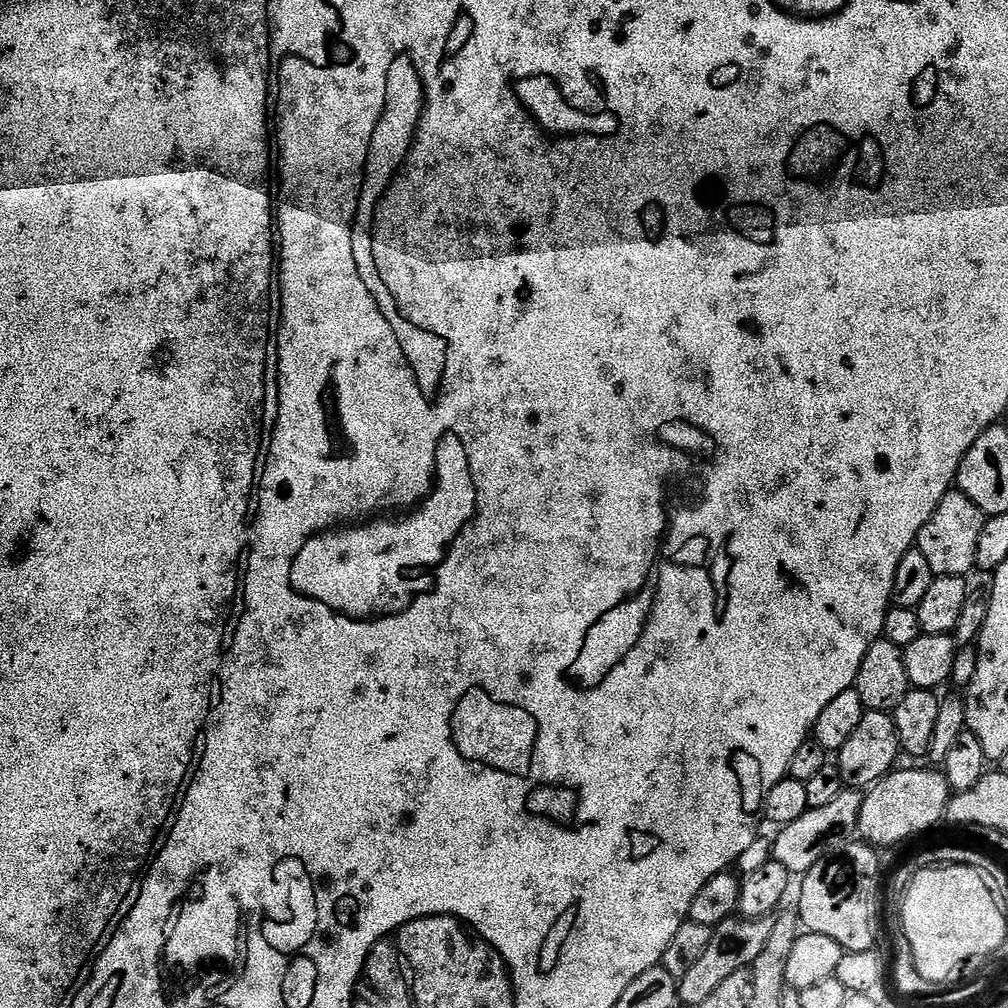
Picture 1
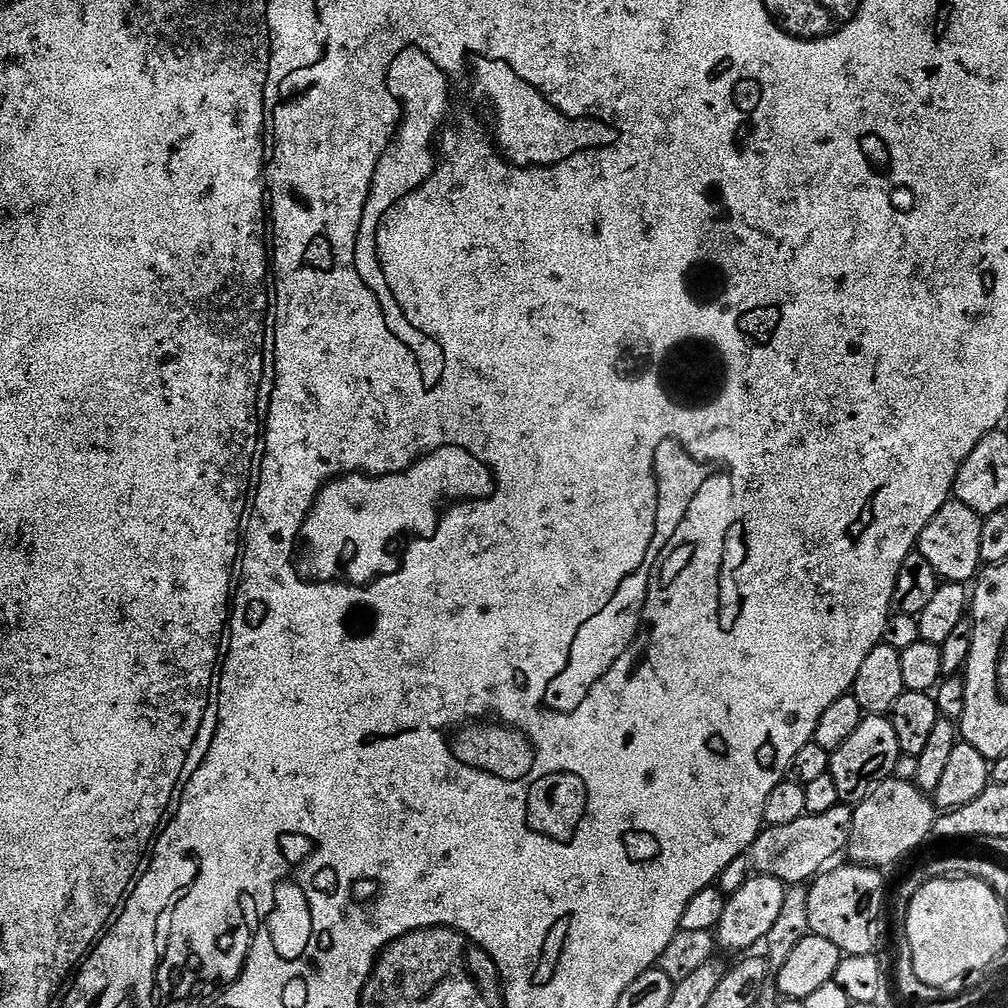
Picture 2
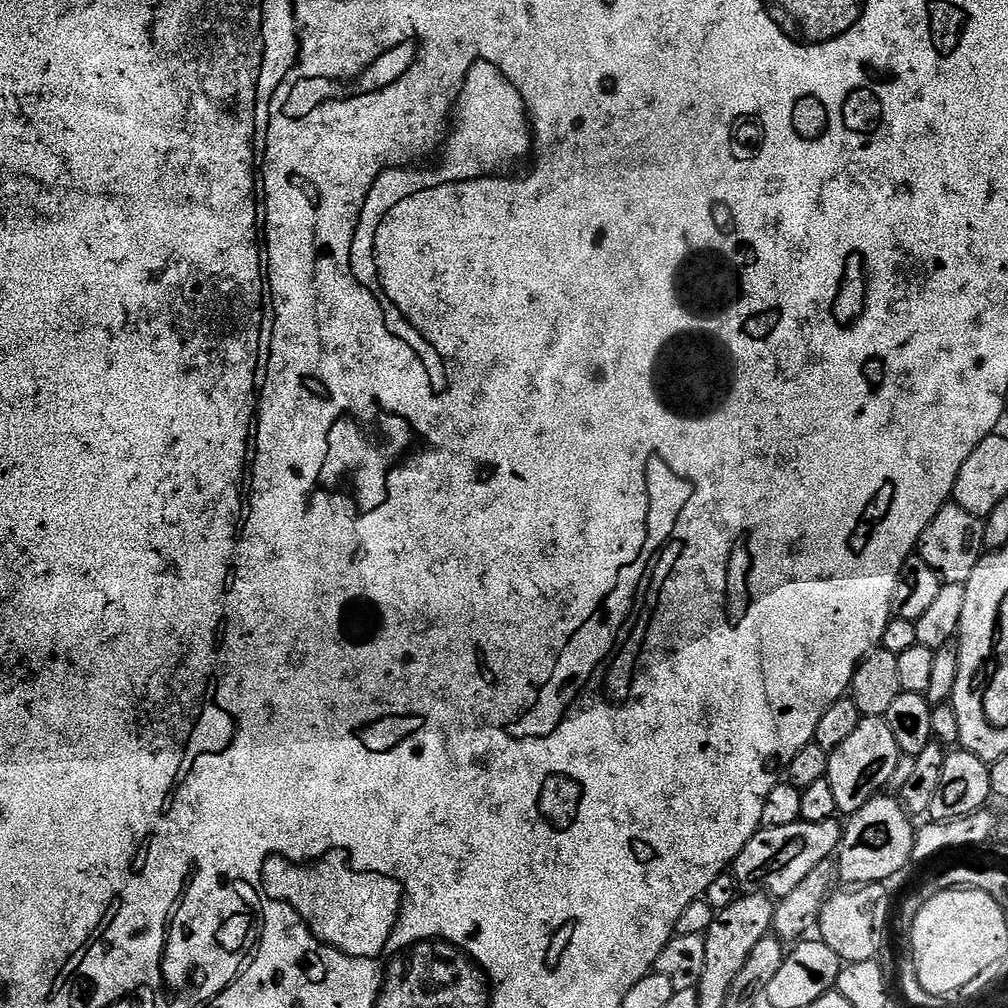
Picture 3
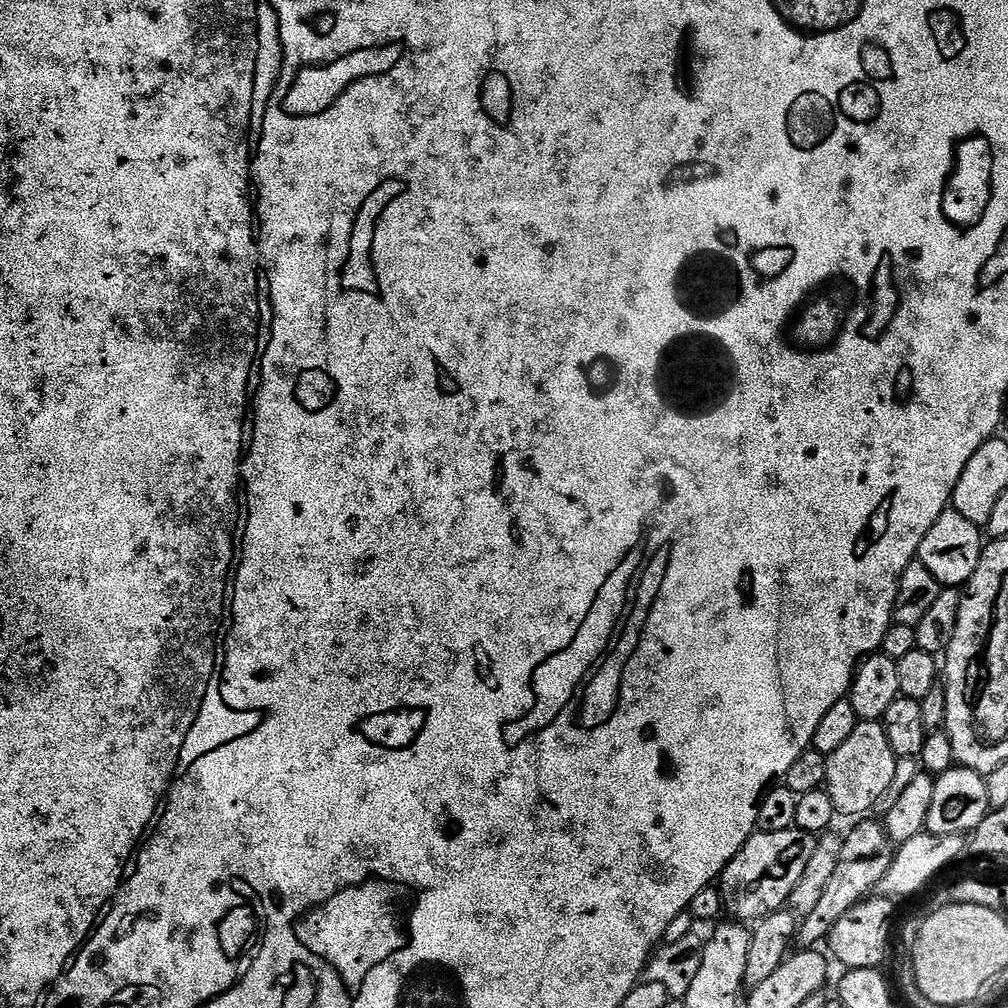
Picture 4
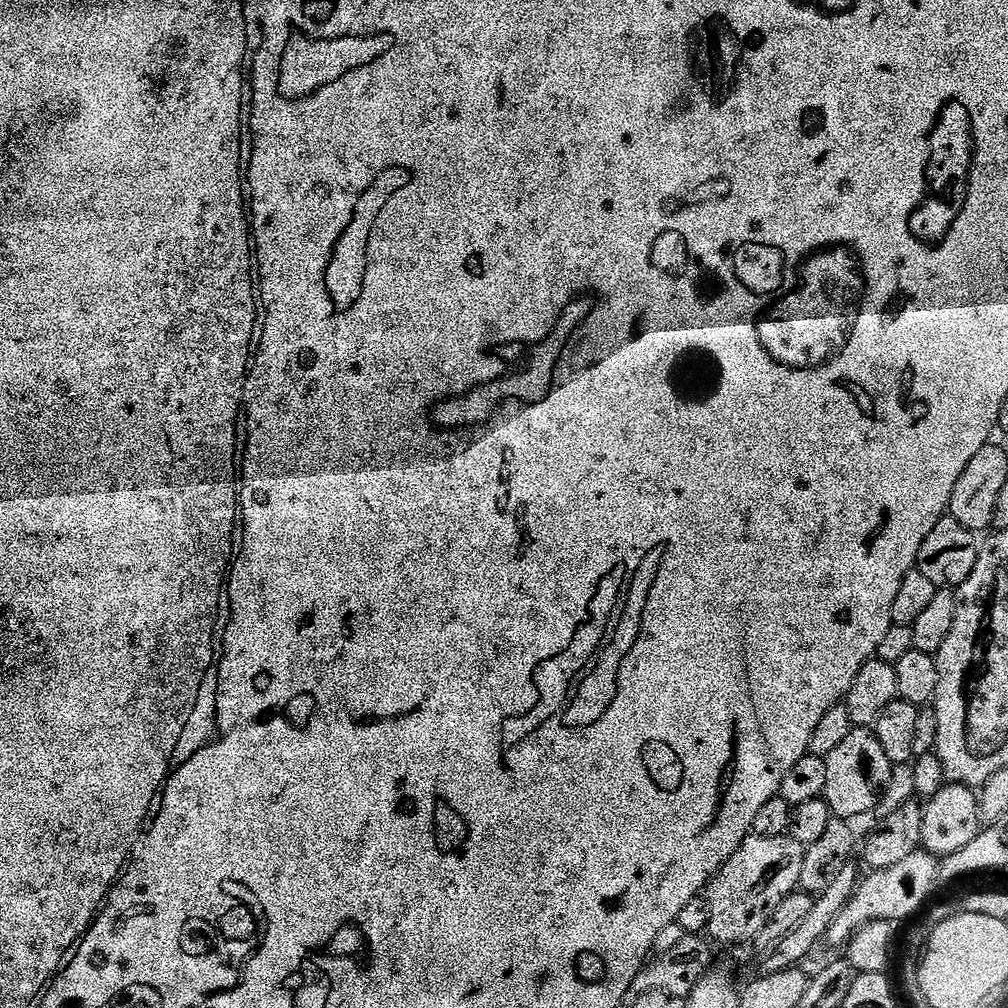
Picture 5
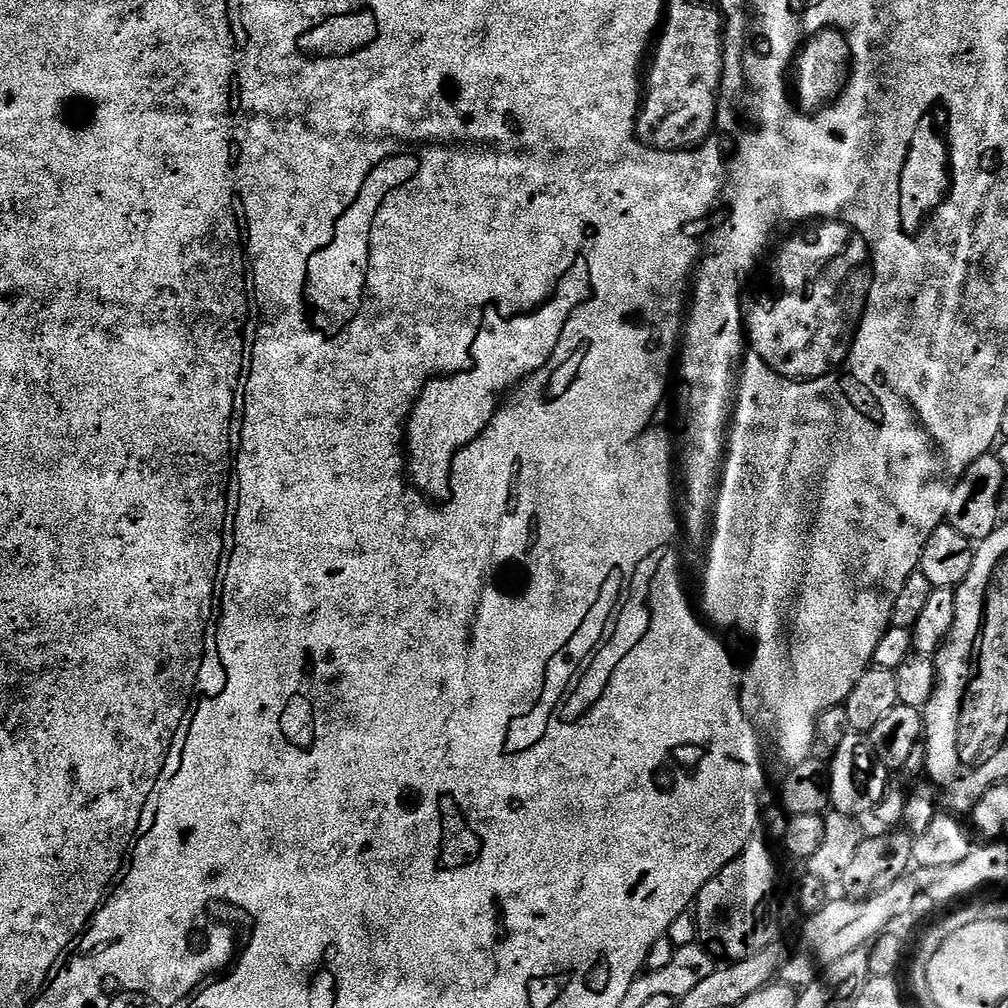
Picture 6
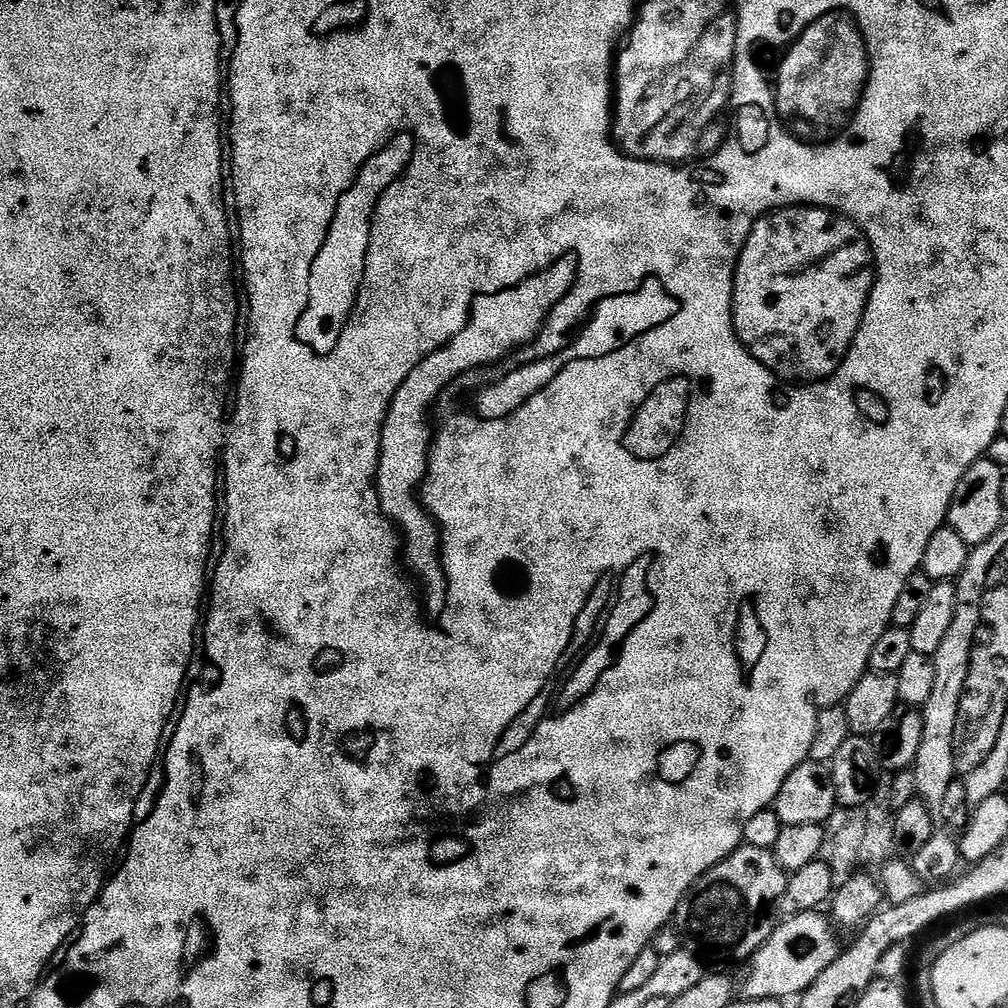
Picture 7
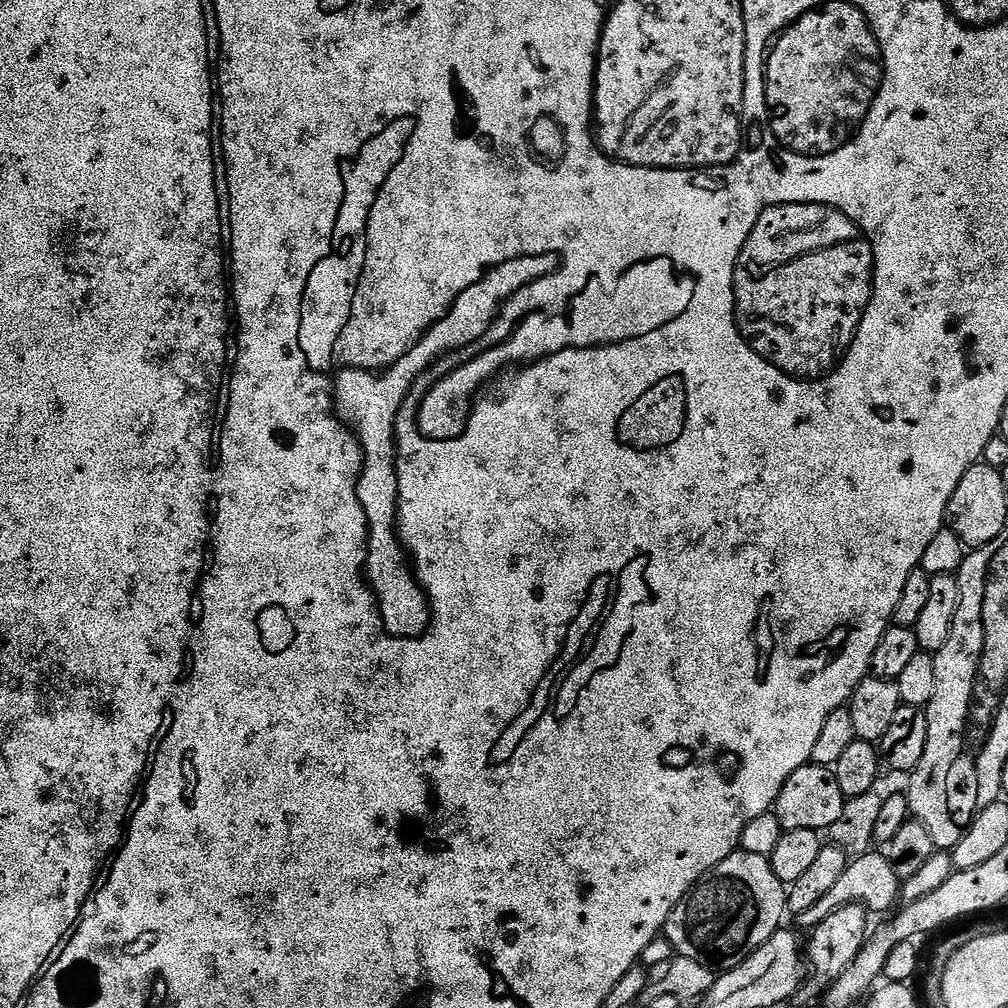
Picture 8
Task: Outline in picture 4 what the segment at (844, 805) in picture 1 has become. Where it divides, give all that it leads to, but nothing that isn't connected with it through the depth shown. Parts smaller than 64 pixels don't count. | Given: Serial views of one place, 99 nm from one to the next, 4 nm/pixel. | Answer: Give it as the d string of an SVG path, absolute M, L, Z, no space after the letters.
M793 827L777 833L753 832L744 849L724 867L718 887L724 899L724 912L740 922L755 922L772 912L781 911L790 898L790 890L802 878L810 854L814 854L817 837Z

